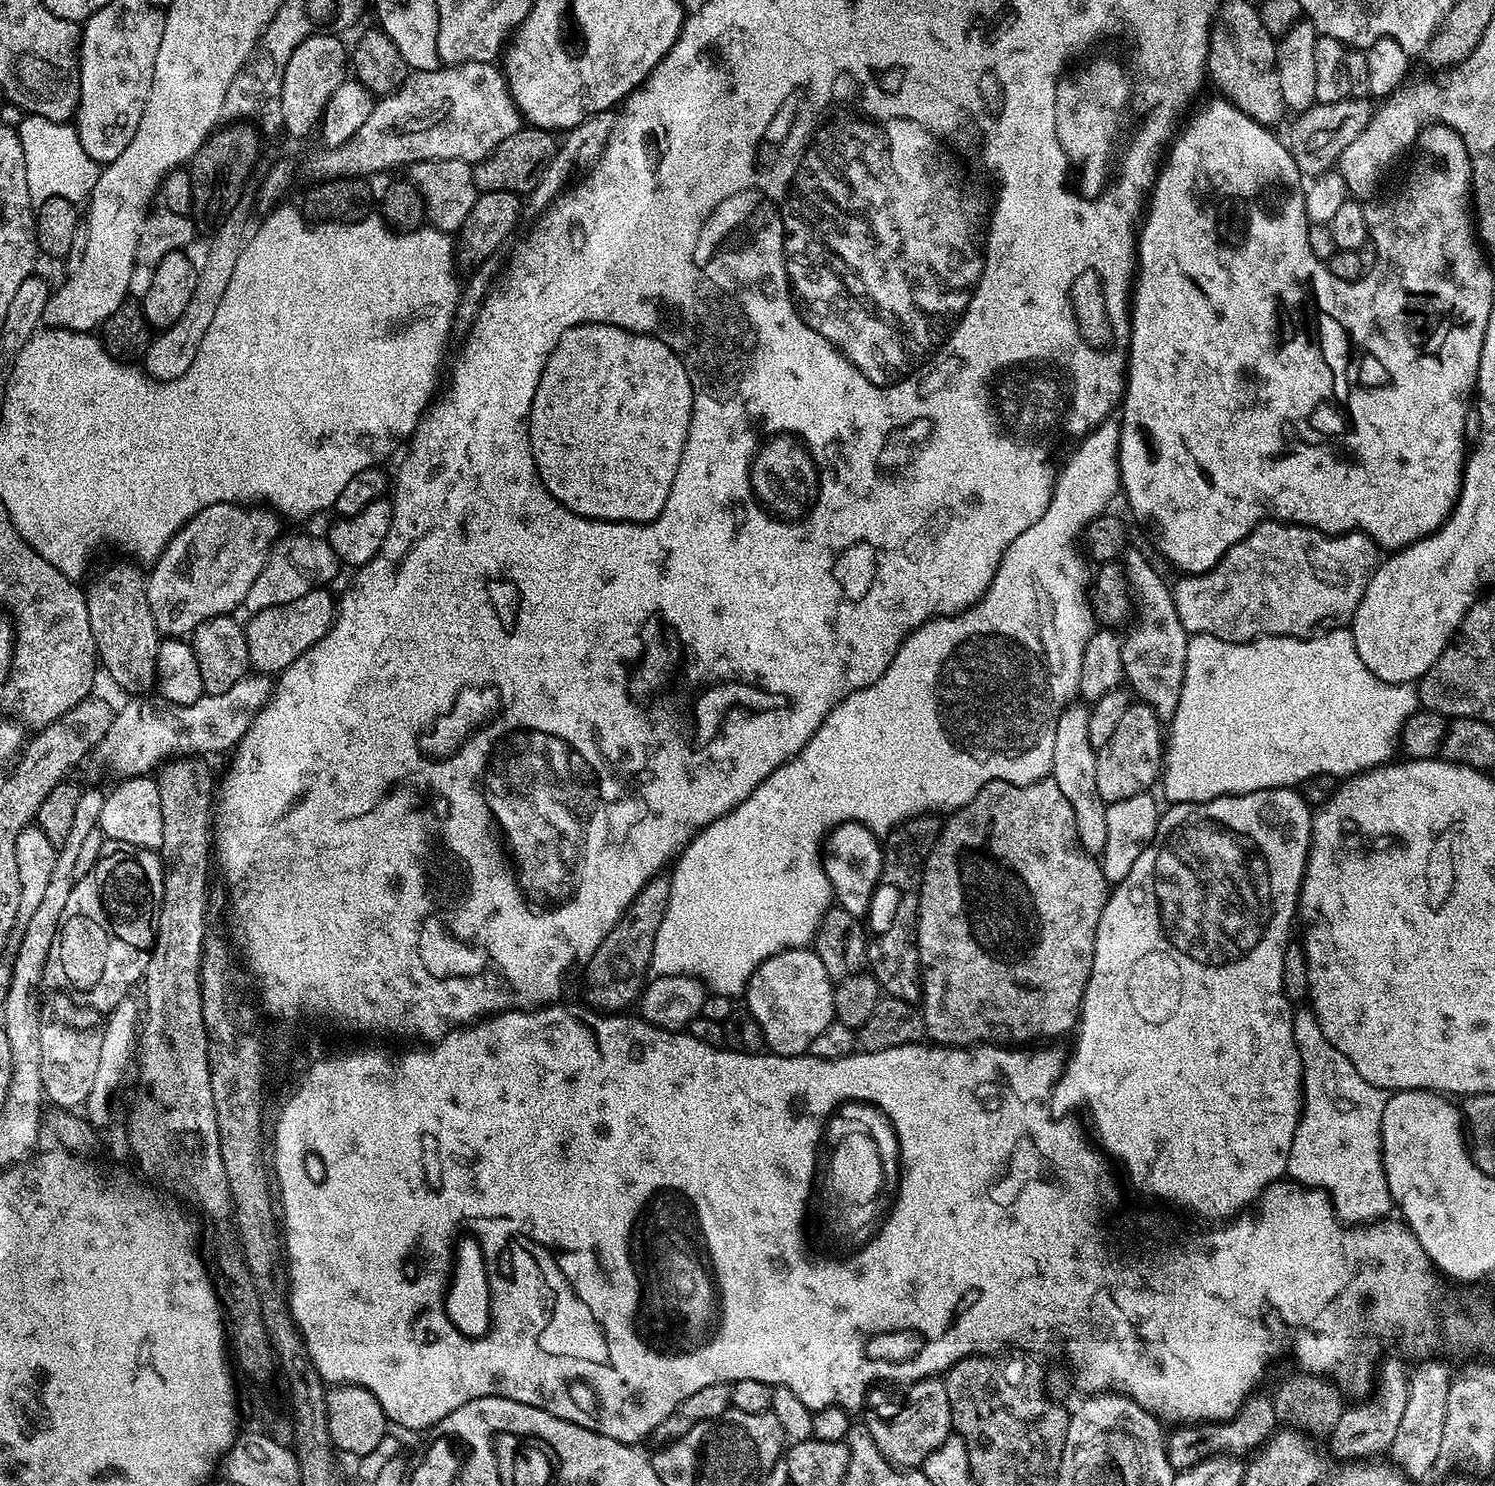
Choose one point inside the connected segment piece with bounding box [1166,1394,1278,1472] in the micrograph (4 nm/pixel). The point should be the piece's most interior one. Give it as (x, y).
(1249, 1430)

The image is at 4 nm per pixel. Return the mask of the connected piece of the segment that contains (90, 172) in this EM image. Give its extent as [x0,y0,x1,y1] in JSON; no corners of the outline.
[18,114,98,206]

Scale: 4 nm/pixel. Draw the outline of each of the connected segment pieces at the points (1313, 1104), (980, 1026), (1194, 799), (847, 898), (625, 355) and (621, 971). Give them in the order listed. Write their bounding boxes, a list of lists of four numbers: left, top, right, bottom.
[[1287,1010,1394,1226],[916,778,1110,1042],[1162,627,1421,804],[823,826,884,917],[528,324,692,524],[584,875,670,1014]]

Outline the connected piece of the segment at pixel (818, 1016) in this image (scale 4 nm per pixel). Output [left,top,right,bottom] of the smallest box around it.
[746,948,834,1056]

